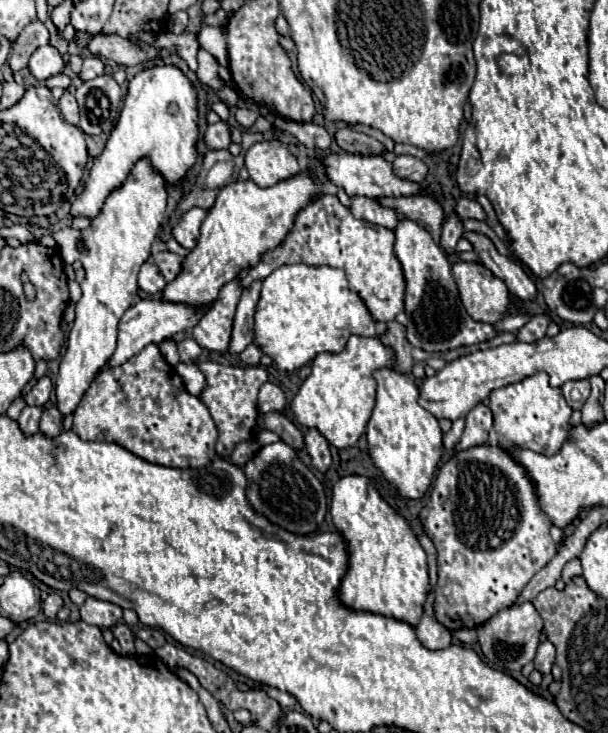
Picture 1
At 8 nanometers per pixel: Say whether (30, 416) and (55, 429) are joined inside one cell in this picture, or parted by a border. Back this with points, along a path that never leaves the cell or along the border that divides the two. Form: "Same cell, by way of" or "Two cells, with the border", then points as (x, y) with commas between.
Two cells, with the border (40, 432), (41, 417), (43, 411), (46, 409), (46, 406)

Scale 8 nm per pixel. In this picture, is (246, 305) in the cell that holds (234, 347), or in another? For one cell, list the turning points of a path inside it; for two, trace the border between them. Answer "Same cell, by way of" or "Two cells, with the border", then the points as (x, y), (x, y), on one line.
Same cell, by way of (241, 318)

